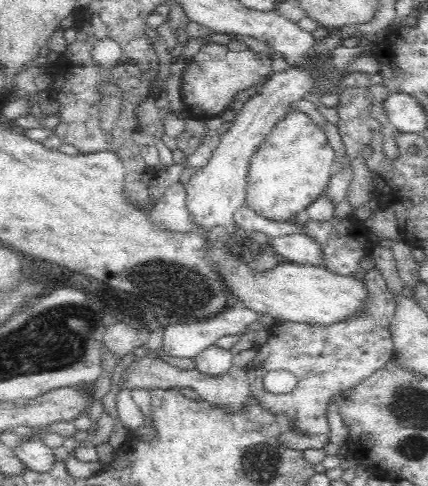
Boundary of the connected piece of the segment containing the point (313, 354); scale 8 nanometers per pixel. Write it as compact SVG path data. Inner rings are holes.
M376 267L365 272L362 279L364 288L368 291L364 308L358 314L352 314L350 318L332 322L332 324L306 324L302 322L290 322L279 320L272 324L267 330L266 342L258 346L256 357L245 367L252 397L260 401L260 405L270 413L284 414L292 423L294 428L280 436L280 442L289 449L297 451L306 448L324 448L330 442L330 421L327 417L330 402L333 403L334 396L342 390L350 390L352 386L360 384L366 378L376 373L394 358L394 347L391 339L389 324L395 313L395 295L388 288L383 274ZM274 370L286 370L296 376L298 386L290 394L274 395L268 392L263 384L264 376Z

